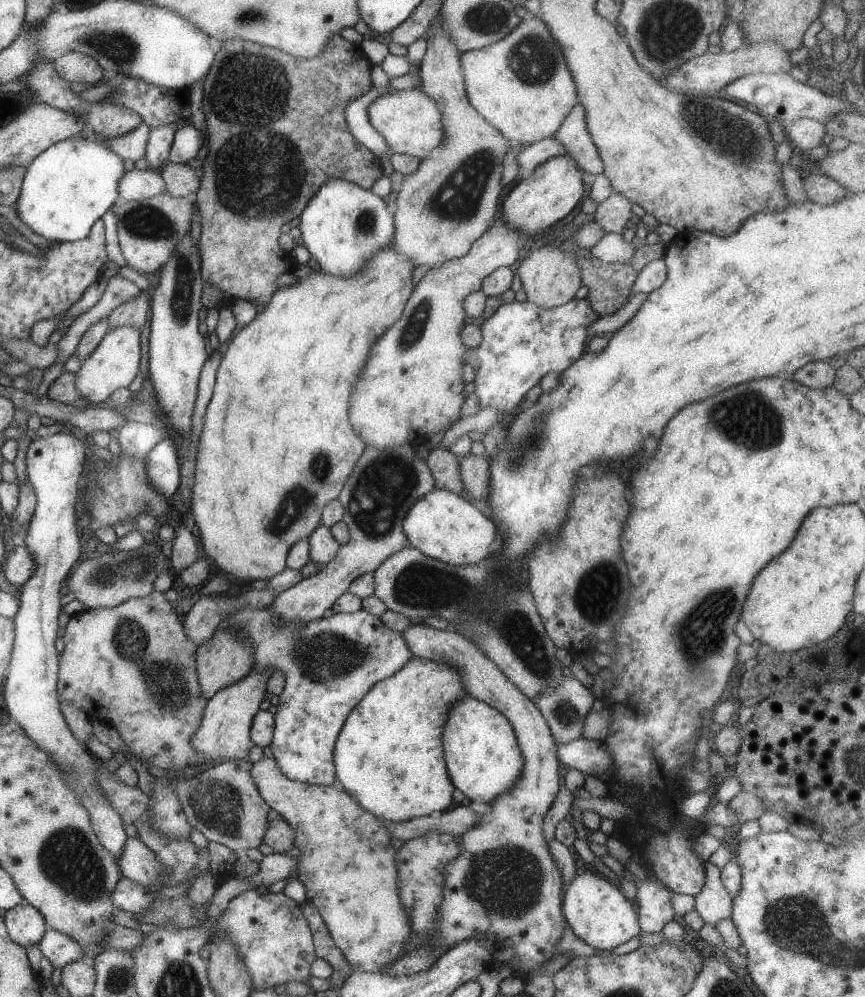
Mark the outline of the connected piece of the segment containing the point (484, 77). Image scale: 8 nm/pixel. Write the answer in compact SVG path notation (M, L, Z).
M528 12L520 24L502 40L484 48L464 52L460 60L469 102L478 114L488 120L512 144L535 143L554 136L566 116L579 103L576 82L572 72L568 70L560 44L552 36L550 28L532 12Z

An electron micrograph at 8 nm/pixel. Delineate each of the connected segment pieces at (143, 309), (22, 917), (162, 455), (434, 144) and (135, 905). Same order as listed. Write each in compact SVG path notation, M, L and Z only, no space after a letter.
M141 291L136 298L126 300L124 304L118 306L110 314L108 320L111 321L111 326L108 331L120 326L134 326L134 328L141 328L148 320L148 310L151 309L150 291Z
M25 901L6 911L4 920L11 939L24 948L38 944L48 929L43 913Z
M172 438L161 440L146 455L146 476L154 490L170 498L180 484L180 458Z
M391 88L368 106L368 120L382 134L390 150L392 148L394 152L416 156L419 159L432 156L444 140L445 130L442 128L440 109L436 102L420 89Z
M122 877L112 891L112 902L120 910L142 914L152 908L152 899L148 896L149 890L140 886L138 882Z

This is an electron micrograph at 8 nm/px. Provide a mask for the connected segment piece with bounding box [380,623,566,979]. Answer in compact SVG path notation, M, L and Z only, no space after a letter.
M425 623L411 624L402 632L404 642L412 650L412 654L434 662L452 664L456 672L460 672L464 690L475 699L486 702L501 712L511 723L524 756L524 772L520 780L512 784L508 792L496 796L485 807L479 807L480 822L464 832L460 838L460 856L452 860L444 870L444 896L442 904L436 912L436 924L432 928L432 936L426 942L420 942L408 956L403 956L380 972L390 976L407 975L429 969L437 959L451 949L455 944L462 942L470 936L482 936L494 942L496 952L492 956L498 964L508 964L514 968L515 974L520 974L524 979L545 968L547 962L556 952L556 944L562 938L564 922L566 921L561 908L562 902L562 874L556 860L550 854L550 847L544 838L542 820L556 800L560 778L558 768L560 760L556 754L557 742L553 737L548 721L539 708L524 694L508 677L490 660L470 639L449 627L447 630L435 629Z

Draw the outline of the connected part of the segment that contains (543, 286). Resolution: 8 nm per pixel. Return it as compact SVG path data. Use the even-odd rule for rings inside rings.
M555 243L533 248L515 270L515 274L520 276L527 300L542 308L556 308L572 300L583 285L576 260L578 257L574 253L561 251Z

